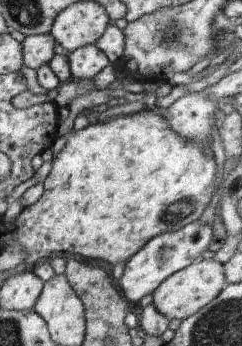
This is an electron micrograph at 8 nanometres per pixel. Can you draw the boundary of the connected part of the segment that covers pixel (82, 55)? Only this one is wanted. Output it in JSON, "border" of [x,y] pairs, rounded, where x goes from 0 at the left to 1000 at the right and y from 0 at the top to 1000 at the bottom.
{"border":[[[393,127],[306,142],[277,165],[298,225],[322,237],[388,225],[455,182],[446,165]]]}

